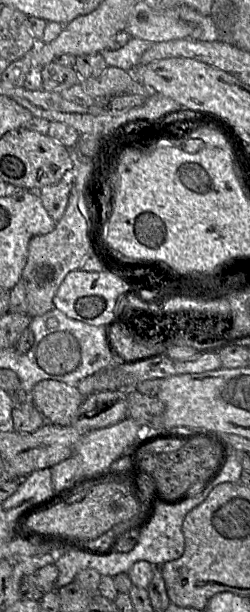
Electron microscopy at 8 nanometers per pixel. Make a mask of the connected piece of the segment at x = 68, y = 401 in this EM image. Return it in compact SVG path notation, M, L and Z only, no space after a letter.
M42 380L32 392L32 403L53 425L72 426L84 401L77 387L58 380Z

